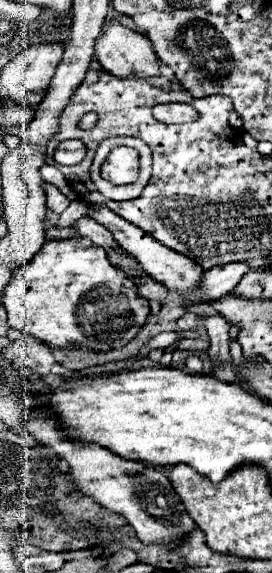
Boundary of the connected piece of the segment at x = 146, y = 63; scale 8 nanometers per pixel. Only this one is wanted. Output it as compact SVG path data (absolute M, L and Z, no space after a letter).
M106 20L104 22L104 28L102 28L102 32L100 32L100 36L96 38L96 44L94 44L94 52L96 52L96 60L102 64L102 68L108 70L114 76L124 78L124 76L136 74L136 76L148 78L148 76L160 74L158 72L158 58L152 50L150 40L144 34L126 28L118 20Z

